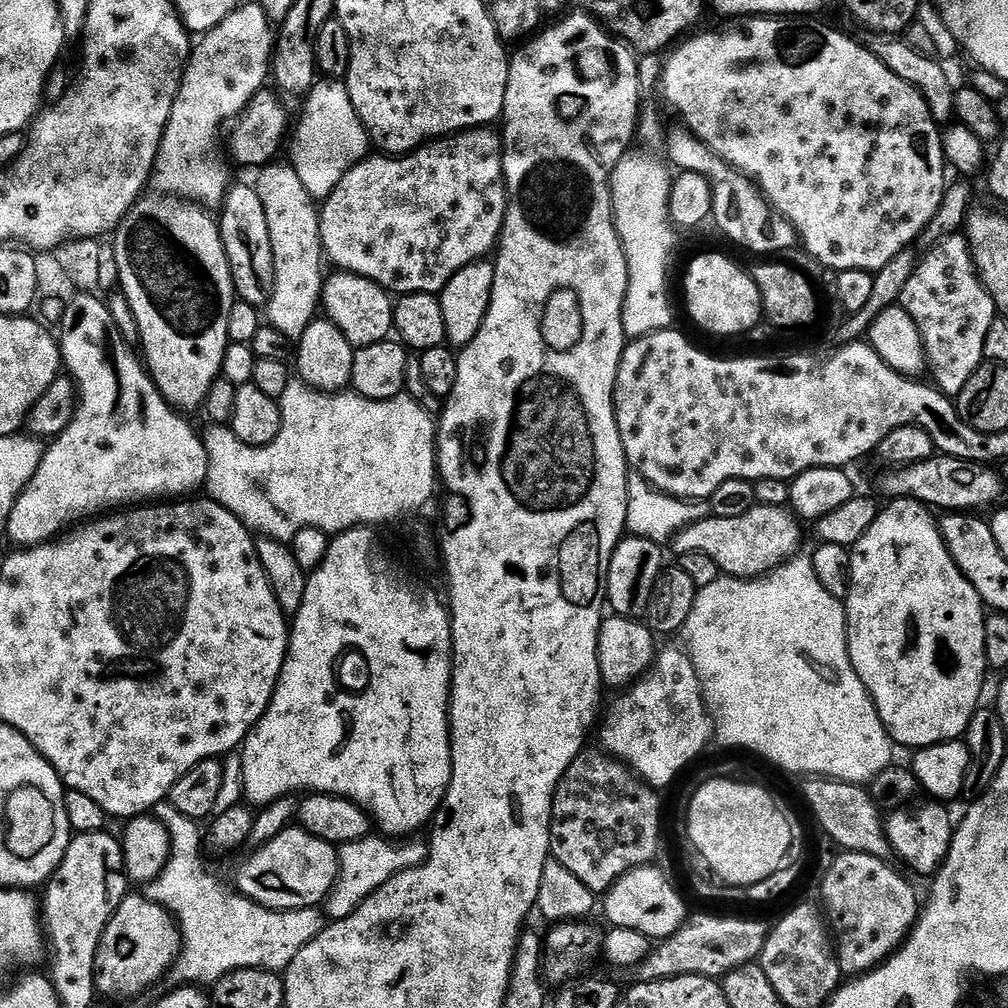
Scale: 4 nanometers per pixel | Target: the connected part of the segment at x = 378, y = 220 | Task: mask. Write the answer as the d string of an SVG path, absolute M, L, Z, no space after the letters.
M487 127L473 128L466 132L458 132L433 140L399 158L392 154L372 154L354 165L344 175L342 182L338 182L336 189L327 200L323 201L322 207L319 209L320 238L325 257L329 261L333 260L337 264L335 267L341 272L352 272L355 276L373 280L389 293L400 296L409 296L415 292L439 294L446 286L446 282L450 282L450 278L454 278L454 274L458 274L458 270L483 261L487 257L484 255L488 251L491 253L497 247L500 233L504 230L504 216L507 212L508 189L504 178L504 149L501 137L497 133L495 136Z

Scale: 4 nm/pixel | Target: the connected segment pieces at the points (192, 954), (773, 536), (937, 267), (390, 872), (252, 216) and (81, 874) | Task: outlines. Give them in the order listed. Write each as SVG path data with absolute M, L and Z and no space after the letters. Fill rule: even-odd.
M165 802L163 804L156 805L154 809L154 815L157 820L163 820L164 824L168 828L168 833L172 835L172 854L168 859L168 865L164 867L163 872L154 880L149 880L148 883L143 887L142 895L144 899L154 902L158 906L162 906L167 912L171 912L182 937L182 951L179 956L176 957L172 967L168 969L162 984L165 989L175 990L177 988L183 988L185 985L188 986L215 986L217 982L222 979L228 972L236 972L239 968L263 968L267 971L274 972L277 974L283 973L290 966L290 962L294 962L294 958L299 954L302 949L305 948L311 942L311 940L317 936L318 933L326 927L326 916L319 907L315 908L295 908L294 910L277 910L274 908L263 908L256 901L248 899L246 896L239 894L233 894L233 896L227 896L224 893L224 888L215 880L212 876L207 876L204 873L204 864L200 861L200 844L202 848L202 828L197 821L186 818L186 814L182 814L171 802Z
M757 506L739 518L718 518L709 514L703 520L695 520L672 537L670 547L677 557L691 552L710 554L723 575L751 580L767 576L799 553L796 551L800 548L800 527L801 521L787 507Z
M963 235L948 236L923 253L922 259L913 270L912 277L901 292L898 304L906 310L906 314L910 314L910 318L918 326L920 341L924 344L926 364L930 372L932 368L931 379L935 387L949 398L959 396L966 382L970 382L974 370L978 370L981 364L985 363L986 334L990 331L990 322L998 319L996 303L992 301L992 295L985 290L983 282L976 274L968 242Z
M369 834L358 842L339 845L340 873L326 901L327 919L329 921L341 920L354 914L354 910L358 910L358 906L362 906L362 902L366 902L366 898L374 894L374 890L386 886L390 878L394 878L399 872L405 872L423 864L428 858L429 845L408 843L412 842L396 843L383 835Z
M236 182L229 187L218 212L218 223L237 297L255 308L263 309L274 294L274 250L271 249L262 201L251 183Z
M110 832L73 835L56 873L47 881L48 893L42 896L42 924L50 941L50 960L52 956L50 979L64 1002L94 996L100 939L110 918L130 892L130 881L124 870L124 849Z

